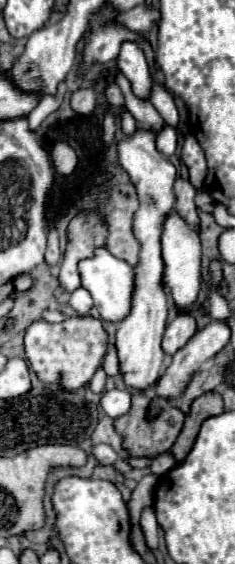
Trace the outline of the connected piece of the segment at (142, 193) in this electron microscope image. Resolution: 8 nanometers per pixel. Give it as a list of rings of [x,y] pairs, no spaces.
[[[137,131],[133,137],[125,137],[119,145],[119,165],[129,173],[131,183],[137,185],[139,193],[139,211],[135,213],[133,231],[141,243],[141,261],[135,267],[135,293],[133,293],[133,309],[125,321],[119,323],[115,333],[115,347],[119,355],[119,375],[123,383],[137,391],[151,389],[163,365],[163,349],[161,337],[167,325],[167,293],[161,285],[163,275],[163,259],[161,259],[161,225],[165,217],[173,211],[175,193],[175,167],[155,149],[155,133],[153,131]]]

